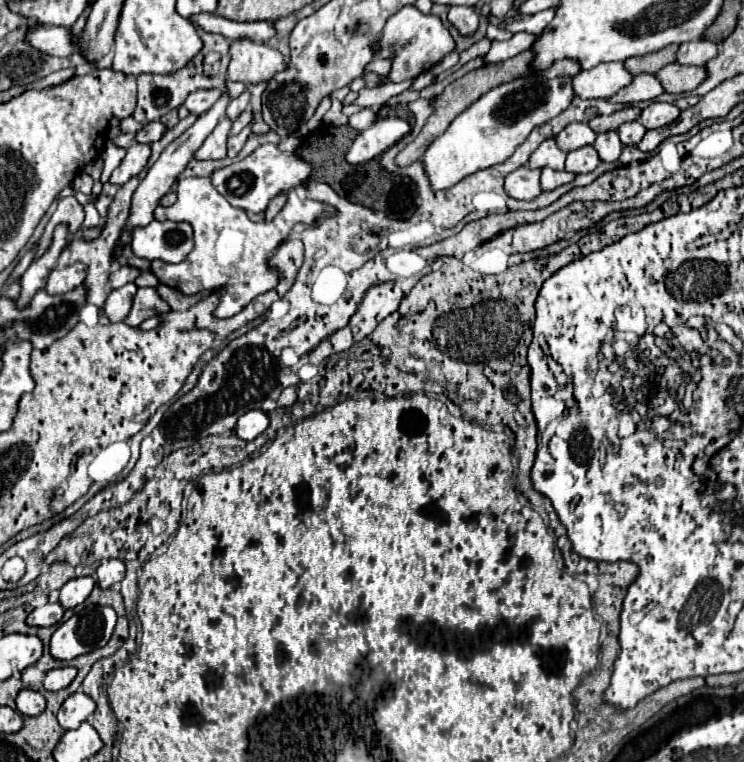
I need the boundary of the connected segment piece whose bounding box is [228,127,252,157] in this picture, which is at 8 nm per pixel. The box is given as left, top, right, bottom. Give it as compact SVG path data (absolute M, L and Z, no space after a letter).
M246 127L246 129L242 129L238 135L228 137L228 157L236 157L236 155L240 153L240 149L244 147L244 143L248 141L250 135L252 135L252 129Z

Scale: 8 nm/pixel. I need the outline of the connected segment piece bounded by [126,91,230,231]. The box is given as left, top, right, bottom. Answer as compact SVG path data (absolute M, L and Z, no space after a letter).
M224 91L222 93L222 97L206 111L206 113L202 113L198 119L196 119L196 123L192 125L192 127L188 127L178 139L174 139L164 151L162 151L162 155L160 155L160 159L150 167L150 171L148 171L148 175L146 175L146 179L142 181L142 185L138 187L138 193L134 195L134 201L132 201L132 211L130 211L130 217L128 217L128 223L126 223L126 231L132 231L134 229L134 225L148 225L152 219L154 219L154 207L158 205L158 201L160 201L160 197L162 195L166 195L166 191L170 191L170 187L172 187L172 183L176 181L176 177L186 169L186 165L188 165L188 161L194 157L194 153L198 151L198 147L202 145L202 141L212 133L212 129L218 125L218 121L226 115L226 107L228 107L228 103L230 103L230 95Z

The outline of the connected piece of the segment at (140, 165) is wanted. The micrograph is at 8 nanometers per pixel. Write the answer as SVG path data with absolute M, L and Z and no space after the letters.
M132 143L132 145L128 147L128 153L126 153L126 157L122 159L122 163L112 171L110 183L124 185L130 177L136 177L136 175L146 167L148 159L150 159L150 145Z

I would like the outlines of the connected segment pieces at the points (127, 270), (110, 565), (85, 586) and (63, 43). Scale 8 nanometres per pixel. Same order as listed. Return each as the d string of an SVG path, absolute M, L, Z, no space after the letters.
M118 267L112 275L110 275L110 287L112 289L118 289L118 287L122 287L122 285L126 285L126 283L132 283L136 277L140 275L140 271L138 269L134 269L134 267Z
M106 559L106 561L102 561L102 565L96 571L98 585L102 589L108 589L108 587L120 583L124 579L124 573L126 573L126 567L120 559Z
M74 577L70 579L62 589L60 589L60 603L64 609L72 609L80 603L84 603L84 599L92 593L94 587L94 579L92 577Z
M48 25L28 27L28 33L26 33L26 41L34 49L54 57L70 57L72 53L78 51L78 41L72 43L70 37L72 37L70 29L58 29Z

